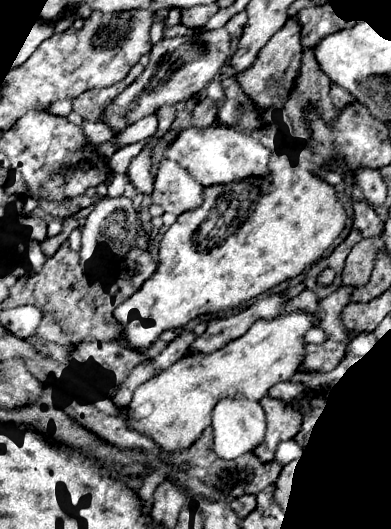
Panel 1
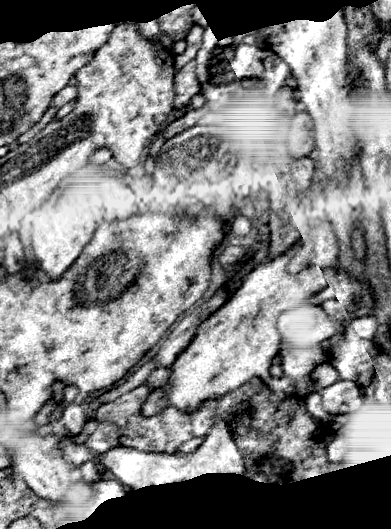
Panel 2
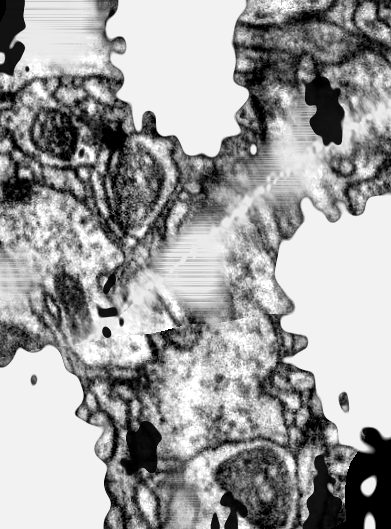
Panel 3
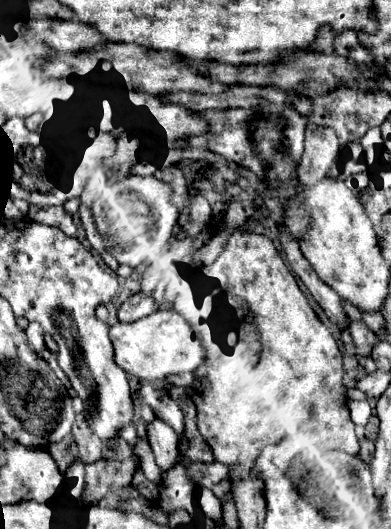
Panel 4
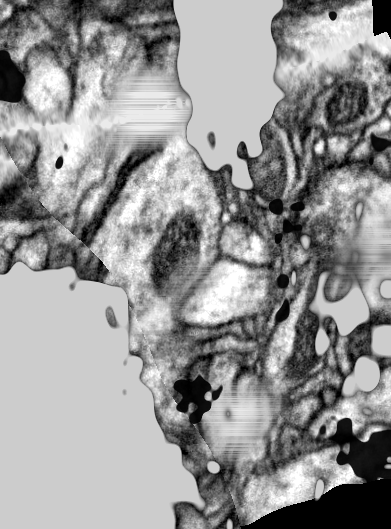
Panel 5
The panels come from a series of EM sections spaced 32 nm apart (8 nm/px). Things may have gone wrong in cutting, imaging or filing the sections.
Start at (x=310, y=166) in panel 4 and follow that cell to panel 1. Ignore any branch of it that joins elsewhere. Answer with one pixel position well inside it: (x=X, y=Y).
(x=238, y=425)

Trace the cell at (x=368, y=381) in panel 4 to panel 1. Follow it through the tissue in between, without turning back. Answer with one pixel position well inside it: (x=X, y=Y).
(x=373, y=184)

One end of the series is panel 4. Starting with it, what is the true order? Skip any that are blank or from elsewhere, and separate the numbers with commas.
4, 3, 2, 5, 1

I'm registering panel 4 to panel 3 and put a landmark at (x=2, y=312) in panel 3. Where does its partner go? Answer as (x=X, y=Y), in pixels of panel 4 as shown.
(x=1, y=352)

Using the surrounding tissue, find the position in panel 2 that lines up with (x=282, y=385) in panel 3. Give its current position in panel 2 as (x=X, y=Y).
(x=65, y=405)

